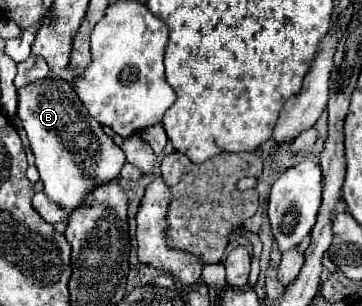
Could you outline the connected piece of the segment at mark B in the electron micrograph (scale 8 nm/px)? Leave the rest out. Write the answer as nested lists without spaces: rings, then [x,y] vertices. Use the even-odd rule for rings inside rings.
[[[47,78],[31,88],[23,88],[23,92],[19,92],[17,116],[21,118],[31,142],[43,192],[63,210],[65,216],[71,216],[71,212],[81,208],[85,196],[89,196],[97,186],[119,178],[125,164],[123,150],[103,132],[103,126],[89,116],[87,108],[83,108],[83,102],[69,84]]]

